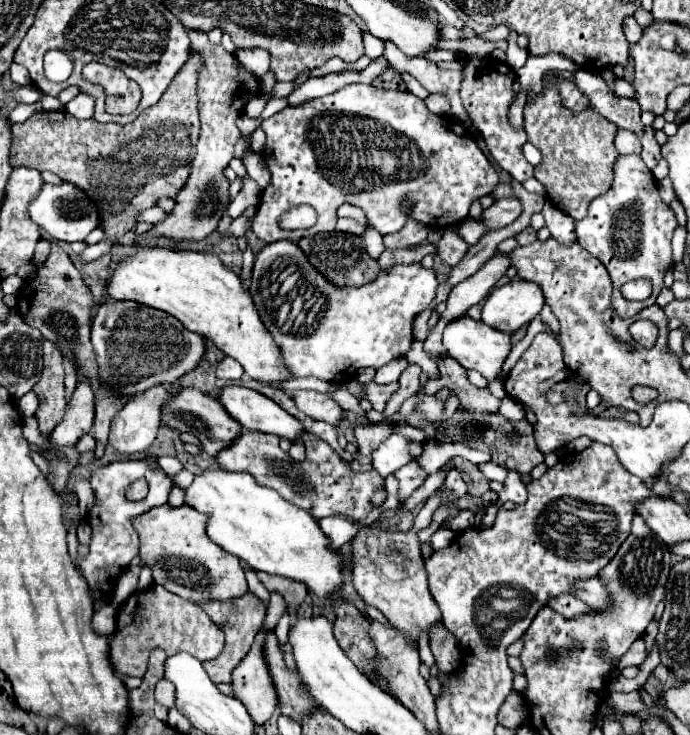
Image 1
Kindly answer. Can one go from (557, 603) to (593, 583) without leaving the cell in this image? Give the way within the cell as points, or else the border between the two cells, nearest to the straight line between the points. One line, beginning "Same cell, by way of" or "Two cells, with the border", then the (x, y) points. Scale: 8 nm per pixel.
Two cells, with the border (570, 593), (573, 596), (579, 598), (579, 600), (582, 600), (585, 604), (588, 604), (592, 608), (592, 611)

